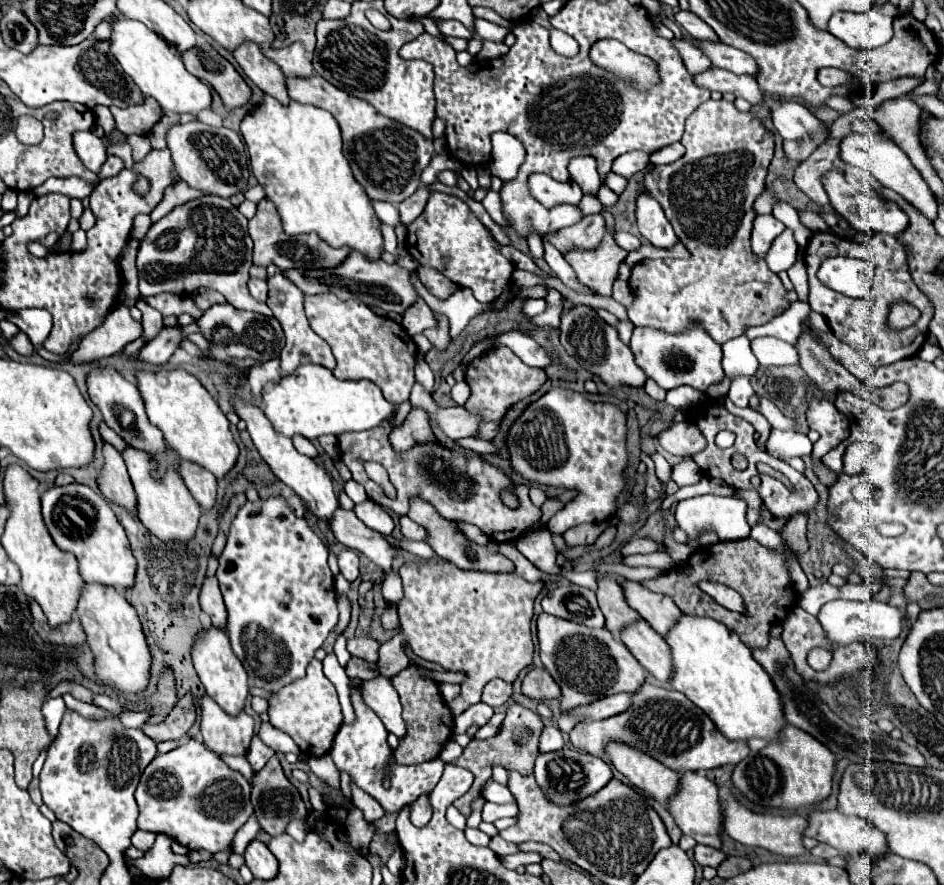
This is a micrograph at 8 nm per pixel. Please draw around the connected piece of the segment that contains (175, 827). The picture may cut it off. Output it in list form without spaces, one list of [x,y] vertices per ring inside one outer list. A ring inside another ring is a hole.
[[[187,738],[179,748],[159,754],[143,772],[141,782],[135,790],[135,800],[139,806],[139,830],[155,832],[155,834],[167,834],[175,838],[179,844],[187,846],[189,850],[209,850],[209,852],[221,852],[229,850],[235,832],[249,820],[253,814],[253,806],[249,800],[251,784],[247,778],[243,778],[239,772],[227,768],[223,760],[219,760],[219,754],[211,752],[205,744]]]

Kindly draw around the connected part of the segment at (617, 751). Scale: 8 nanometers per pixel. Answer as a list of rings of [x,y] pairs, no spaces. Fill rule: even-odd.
[[[611,740],[611,744],[607,744],[607,756],[615,770],[619,770],[623,776],[629,778],[633,786],[645,790],[661,804],[667,804],[667,798],[671,798],[677,792],[679,774],[659,764],[645,752]]]

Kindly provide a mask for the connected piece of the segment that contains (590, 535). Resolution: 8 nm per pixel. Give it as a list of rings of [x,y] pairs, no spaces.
[[[613,516],[611,520],[603,522],[603,524],[581,524],[581,526],[575,526],[571,530],[567,530],[563,534],[565,538],[565,544],[567,548],[575,548],[575,546],[591,546],[595,544],[595,540],[599,538],[599,534],[607,528],[607,526],[617,526],[619,524],[619,518]]]

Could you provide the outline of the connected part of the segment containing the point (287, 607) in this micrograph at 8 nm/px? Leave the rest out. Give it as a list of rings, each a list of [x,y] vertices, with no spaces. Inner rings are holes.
[[[281,496],[259,498],[257,502],[247,500],[233,518],[227,546],[219,556],[217,580],[229,612],[227,634],[231,638],[233,652],[243,662],[253,686],[277,692],[293,680],[303,678],[315,650],[321,648],[323,640],[335,628],[339,616],[337,592],[327,556],[329,550],[321,536],[307,524],[305,518],[297,518],[287,500]]]

